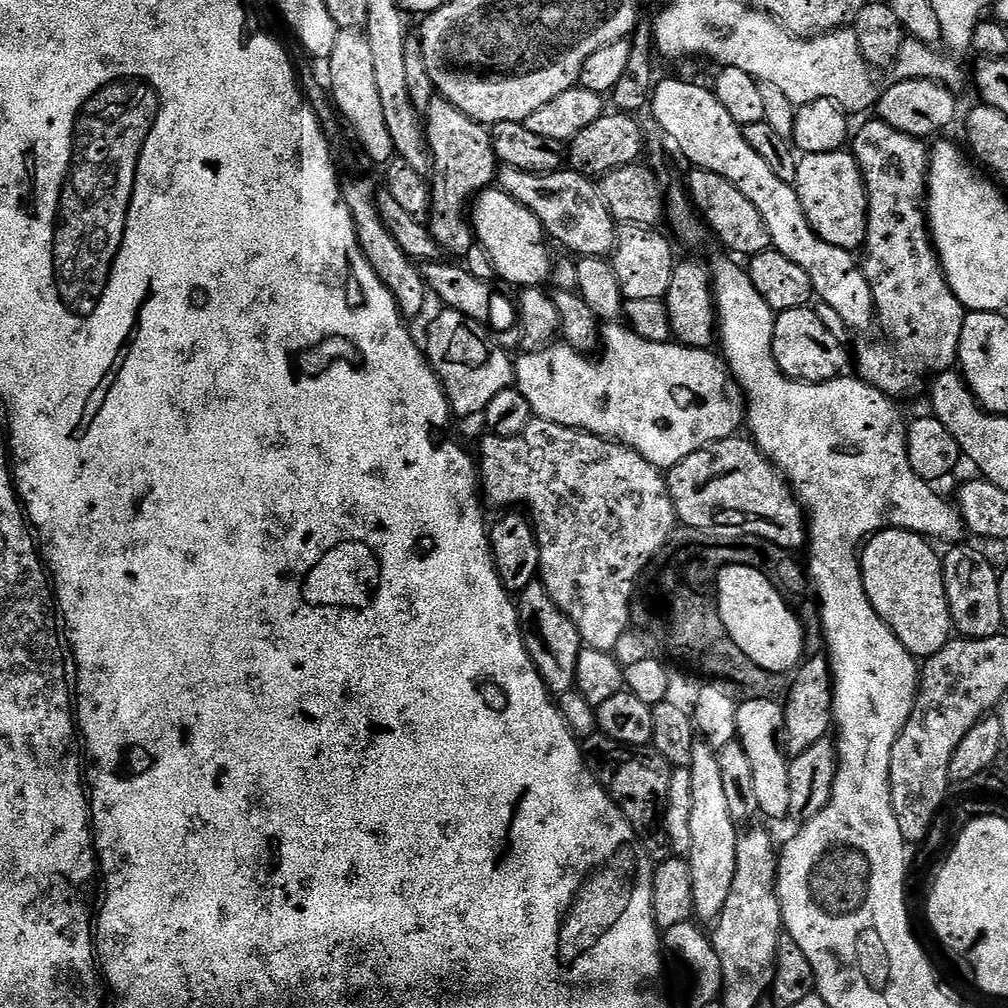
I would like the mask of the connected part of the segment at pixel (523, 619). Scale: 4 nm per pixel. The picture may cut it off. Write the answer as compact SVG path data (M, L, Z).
M533 582L522 589L518 593L515 606L516 612L520 615L520 633L526 650L549 693L559 698L566 694L566 690L576 687L578 654L582 647L580 635L539 582Z

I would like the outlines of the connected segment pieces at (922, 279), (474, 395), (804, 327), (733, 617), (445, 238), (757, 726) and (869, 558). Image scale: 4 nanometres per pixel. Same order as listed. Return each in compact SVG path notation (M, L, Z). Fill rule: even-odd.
M878 118L871 119L857 132L855 129L851 133L850 151L858 162L864 188L868 191L868 221L862 249L864 277L866 282L870 282L876 303L875 323L878 328L880 324L888 340L876 340L873 344L862 345L854 352L854 368L856 364L855 375L859 379L888 396L901 398L914 395L923 386L924 379L926 384L933 374L947 371L957 363L966 310L958 302L954 290L950 290L930 235L926 215L929 145L919 136L902 134L902 130L894 130L894 126L886 126L886 122Z
M444 308L433 318L428 328L428 337L422 340L428 364L432 367L432 373L440 379L453 417L479 417L486 410L490 398L498 394L498 390L513 387L513 357L508 357L488 337L487 330L481 321L466 318L466 314L458 314L453 308Z
M811 307L786 310L776 317L772 339L774 362L779 366L781 374L789 376L791 380L821 384L827 380L837 379L847 369L844 367L847 364L849 367L850 364L850 352L844 347L846 347L845 341L834 338Z
M749 563L725 564L720 568L715 575L714 601L730 639L751 662L757 663L762 670L788 674L805 657L804 627L780 597L775 583L754 567Z
M436 94L433 95L432 101L430 102L426 111L422 114L424 121L424 136L428 139L428 155L430 157L430 187L432 193L430 194L430 210L428 211L427 226L430 230L430 234L434 238L434 242L440 247L441 253L447 254L452 258L463 258L468 251L471 250L472 245L477 243L475 232L472 231L472 222L470 219L470 205L475 201L476 197L484 191L485 188L493 187L494 181L498 176L498 161L494 154L494 146L492 145L492 133L485 125L477 122L474 118L470 118L466 114L462 114L462 110L455 108L450 102L446 102L443 98Z
M745 699L736 710L736 740L746 752L753 775L755 807L768 820L789 819L790 810L790 774L789 757L782 743L784 730L784 709L775 699Z
M889 526L871 537L859 553L860 573L874 610L890 626L898 642L906 646L911 656L927 658L938 654L938 650L942 650L948 644L950 633L953 631L944 589L944 565L938 552L936 556L935 550L931 548L933 545L921 536L919 531L907 532L906 529L904 526Z

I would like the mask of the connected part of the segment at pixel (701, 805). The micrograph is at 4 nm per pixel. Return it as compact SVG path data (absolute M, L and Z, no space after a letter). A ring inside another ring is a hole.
M698 742L694 746L694 758L690 758L690 848L686 853L692 893L693 913L700 922L715 922L720 916L726 898L730 898L730 886L734 882L736 869L736 837L738 824L731 818L729 803L726 802L722 773L719 770L717 749Z

